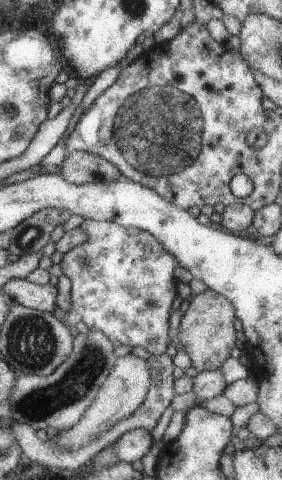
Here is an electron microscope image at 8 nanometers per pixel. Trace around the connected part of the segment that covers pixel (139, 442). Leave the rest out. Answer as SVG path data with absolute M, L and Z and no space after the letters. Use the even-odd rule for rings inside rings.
M135 428L126 431L113 442L113 453L121 462L132 463L135 459L141 459L153 443L149 431L143 428Z

